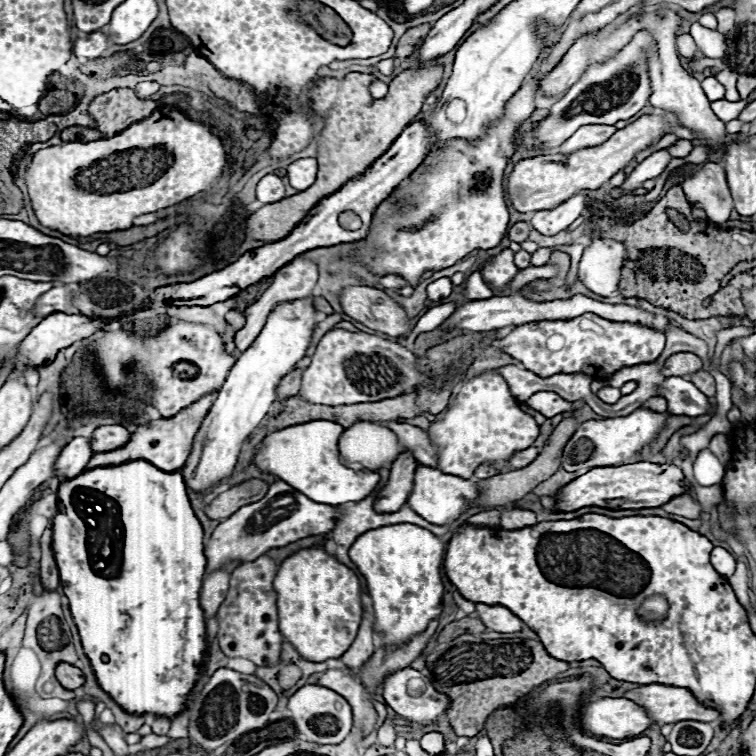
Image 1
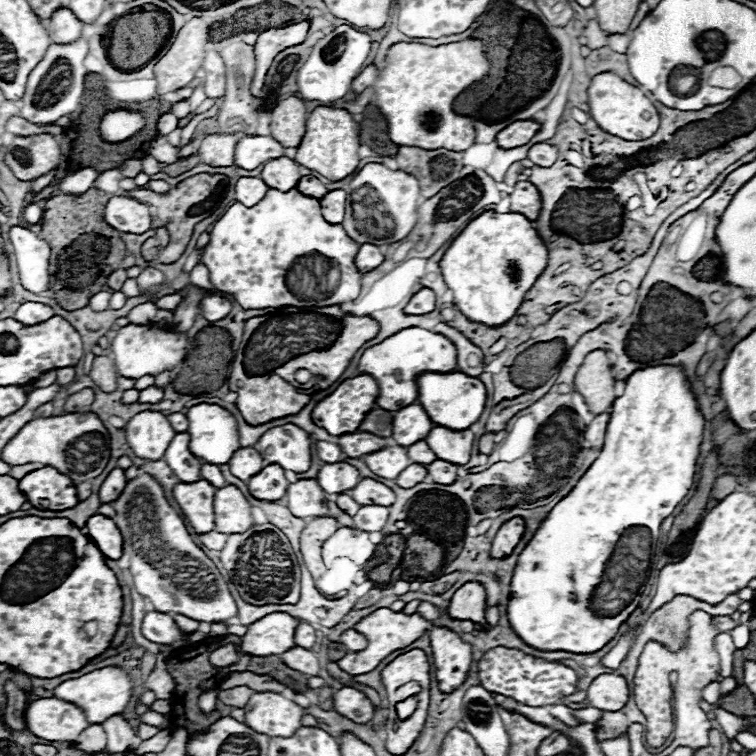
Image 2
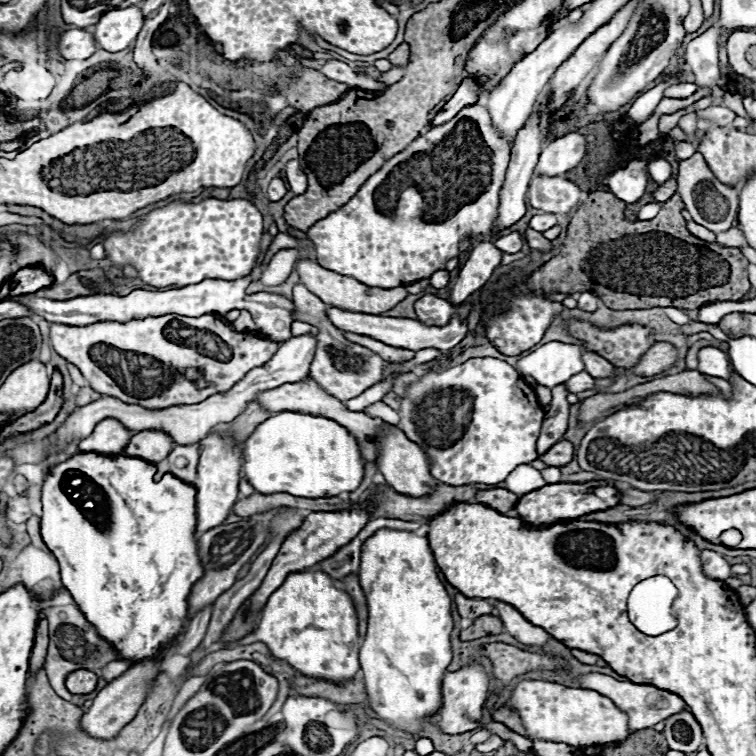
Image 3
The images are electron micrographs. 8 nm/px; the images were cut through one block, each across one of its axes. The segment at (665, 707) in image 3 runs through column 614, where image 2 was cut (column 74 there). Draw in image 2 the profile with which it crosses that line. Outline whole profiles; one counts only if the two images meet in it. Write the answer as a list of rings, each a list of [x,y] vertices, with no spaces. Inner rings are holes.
[[[102,668],[102,670],[94,670],[90,674],[84,674],[80,678],[76,678],[76,680],[62,682],[60,686],[54,688],[54,696],[58,700],[78,704],[78,708],[84,710],[86,720],[90,724],[102,724],[110,716],[122,714],[122,710],[126,708],[126,704],[128,704],[128,700],[132,696],[132,680],[120,668]]]

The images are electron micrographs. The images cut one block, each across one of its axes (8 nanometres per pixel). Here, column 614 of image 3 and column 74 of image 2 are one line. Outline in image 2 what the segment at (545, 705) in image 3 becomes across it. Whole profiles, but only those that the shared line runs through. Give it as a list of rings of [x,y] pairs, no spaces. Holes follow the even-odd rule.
[[[40,698],[26,706],[24,722],[28,732],[50,742],[74,742],[90,724],[84,712],[58,698]]]

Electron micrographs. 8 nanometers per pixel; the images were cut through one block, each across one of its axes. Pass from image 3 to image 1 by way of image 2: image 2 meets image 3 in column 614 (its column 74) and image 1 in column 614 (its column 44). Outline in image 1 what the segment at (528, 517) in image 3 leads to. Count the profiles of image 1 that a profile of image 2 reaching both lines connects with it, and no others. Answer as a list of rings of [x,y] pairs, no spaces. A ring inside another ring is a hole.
[[[636,462],[626,466],[604,466],[592,468],[590,472],[574,478],[558,490],[554,496],[552,512],[576,512],[586,506],[610,508],[610,510],[636,510],[636,508],[654,508],[666,504],[670,498],[688,492],[688,486],[682,486],[684,474],[674,464],[654,464],[654,462]]]

